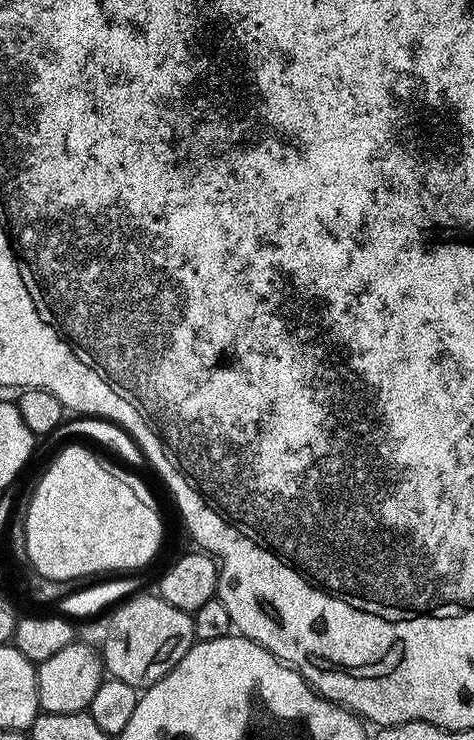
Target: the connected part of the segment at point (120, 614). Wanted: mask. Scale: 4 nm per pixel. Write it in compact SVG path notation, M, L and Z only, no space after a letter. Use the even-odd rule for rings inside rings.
M158 594L135 596L125 599L111 613L113 616L104 636L102 659L111 679L143 690L170 674L170 670L174 670L174 666L178 666L192 645L197 643L197 639L189 613L178 610L178 606L170 606L170 602Z

